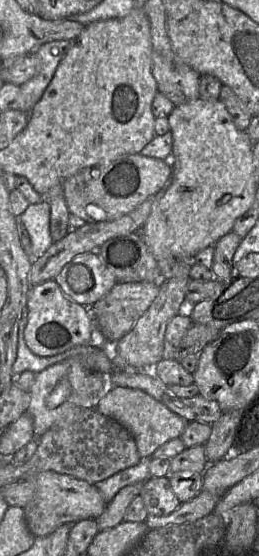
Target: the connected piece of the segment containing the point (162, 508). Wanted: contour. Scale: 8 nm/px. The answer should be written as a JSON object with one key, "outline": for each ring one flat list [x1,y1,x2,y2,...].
{"outline":[[150,477,139,494,148,514,166,516,178,508,180,502,171,489,168,477]]}

